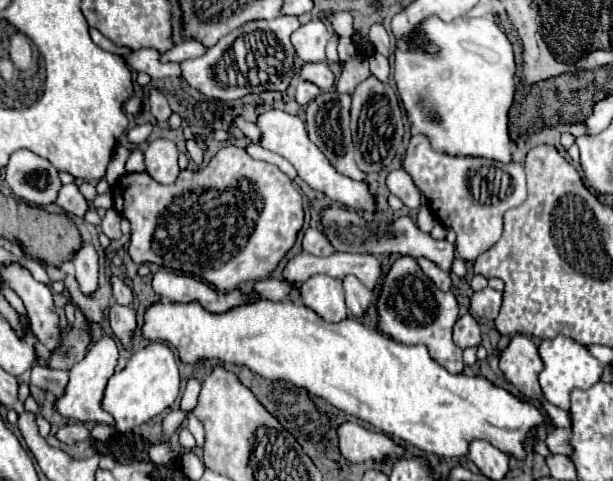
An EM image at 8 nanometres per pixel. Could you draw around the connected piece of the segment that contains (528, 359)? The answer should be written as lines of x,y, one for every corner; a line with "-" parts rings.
513,335
499,357
499,369
507,381
529,399
541,397
541,387
537,383
541,367
543,363
537,353
537,345
527,335

